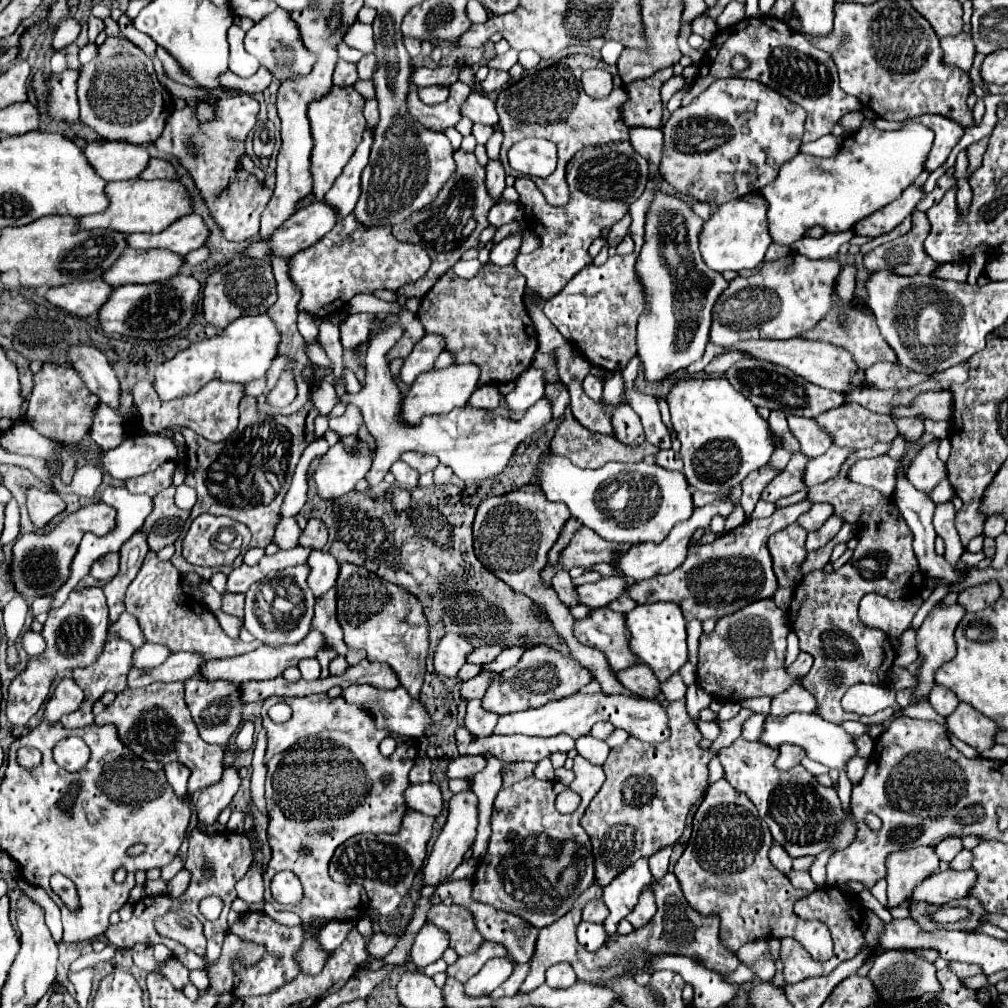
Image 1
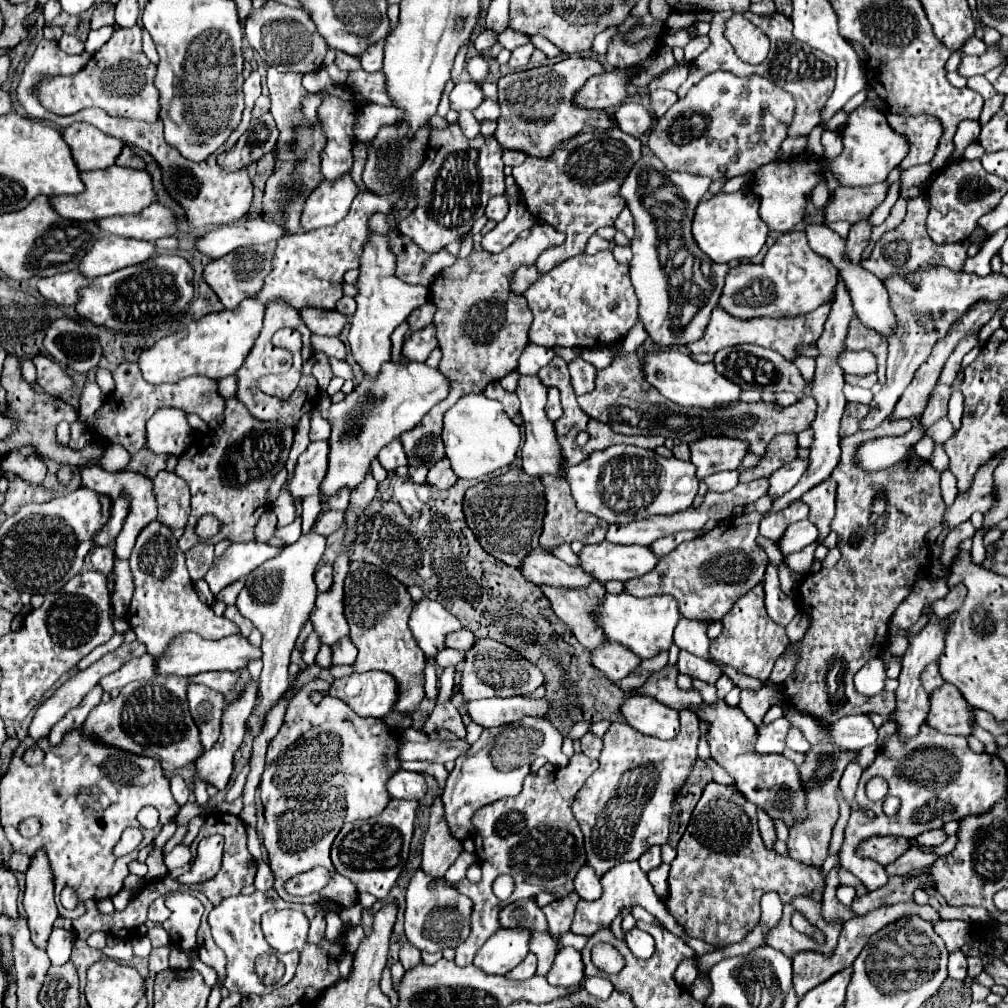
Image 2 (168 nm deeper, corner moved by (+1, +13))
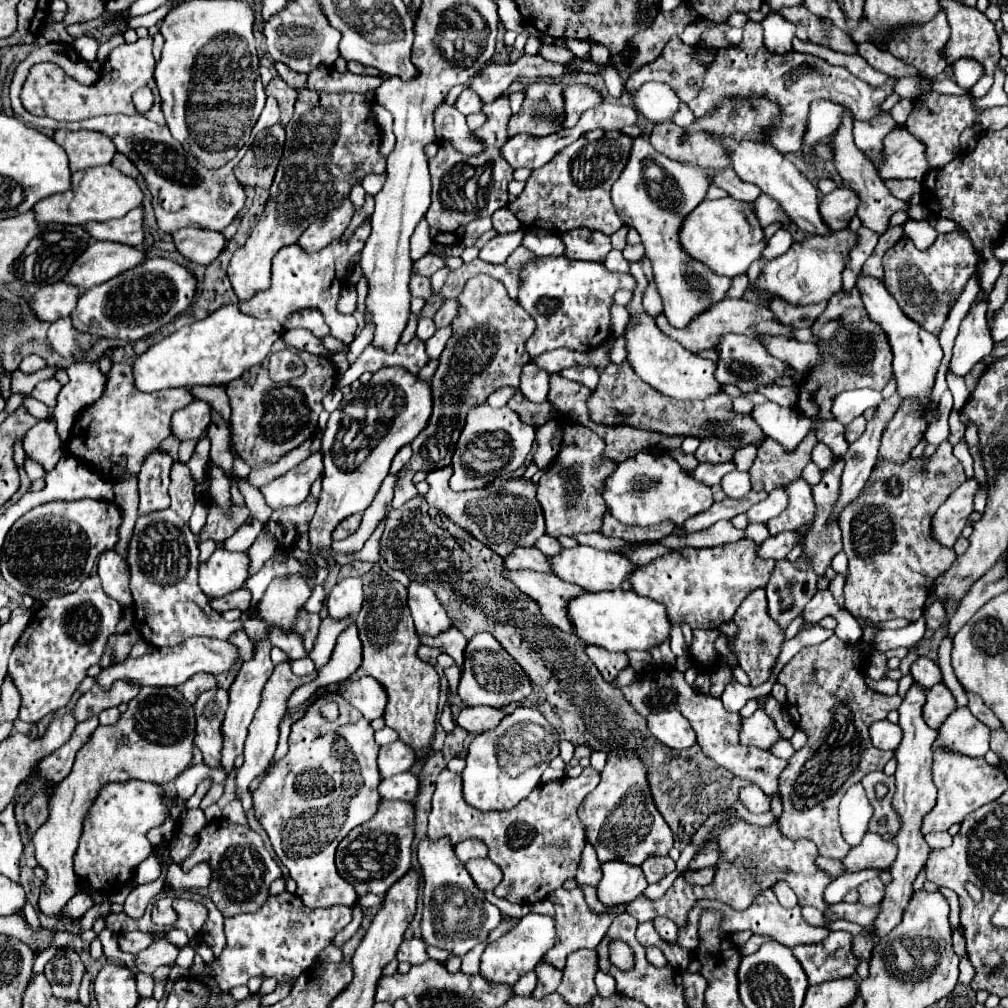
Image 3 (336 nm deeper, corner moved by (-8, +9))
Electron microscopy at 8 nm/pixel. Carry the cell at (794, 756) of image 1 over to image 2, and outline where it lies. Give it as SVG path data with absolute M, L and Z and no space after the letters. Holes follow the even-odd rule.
M779 718L769 726L761 724L755 750L761 754L781 754L785 750L787 732L789 732L789 722L785 718Z

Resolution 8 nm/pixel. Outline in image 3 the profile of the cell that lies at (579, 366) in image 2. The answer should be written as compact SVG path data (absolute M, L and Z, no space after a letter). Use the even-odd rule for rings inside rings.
M572 366L572 368L564 368L558 374L568 380L574 380L574 382L588 386L590 390L594 390L598 384L598 370L594 366Z

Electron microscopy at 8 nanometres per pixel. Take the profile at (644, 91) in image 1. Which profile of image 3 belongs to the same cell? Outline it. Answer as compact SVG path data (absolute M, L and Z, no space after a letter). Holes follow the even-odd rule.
M580 84L564 88L562 96L566 100L566 120L562 120L564 128L572 128L578 122L578 118L582 116L584 110L594 108L602 102L598 92L594 92L588 86L580 86Z

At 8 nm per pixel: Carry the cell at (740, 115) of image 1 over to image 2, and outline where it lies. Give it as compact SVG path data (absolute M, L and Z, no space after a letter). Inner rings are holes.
M711 72L699 84L695 84L685 98L677 100L661 118L655 120L649 130L651 152L669 168L669 172L693 172L697 176L709 176L711 180L729 180L735 176L755 174L761 166L777 160L781 142L787 138L789 124L795 116L793 96L777 88L773 82L761 76L739 78L733 72Z

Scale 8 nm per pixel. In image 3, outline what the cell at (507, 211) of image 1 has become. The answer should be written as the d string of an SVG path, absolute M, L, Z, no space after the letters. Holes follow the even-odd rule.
M502 208L498 212L494 212L492 216L492 228L498 232L498 234L506 234L506 232L516 232L520 230L520 222L518 218L508 210L508 208Z

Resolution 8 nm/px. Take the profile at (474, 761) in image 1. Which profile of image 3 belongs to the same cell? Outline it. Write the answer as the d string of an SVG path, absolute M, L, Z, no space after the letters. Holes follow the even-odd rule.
M396 740L388 746L380 746L378 752L378 772L382 778L400 774L410 770L410 766L414 764L414 752L410 746L406 746L404 742Z

